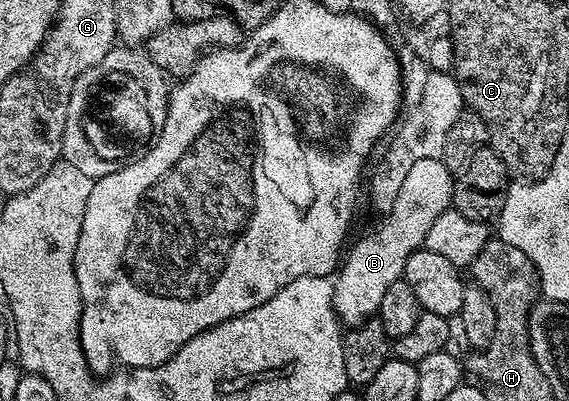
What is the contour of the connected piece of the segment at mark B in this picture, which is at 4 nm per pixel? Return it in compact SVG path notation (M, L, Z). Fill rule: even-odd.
M440 158L416 161L410 167L382 227L364 236L352 249L350 247L337 272L333 282L334 305L337 319L343 326L350 329L360 326L379 312L383 294L394 281L403 278L406 261L423 246L434 221L451 208L454 183L454 176Z

